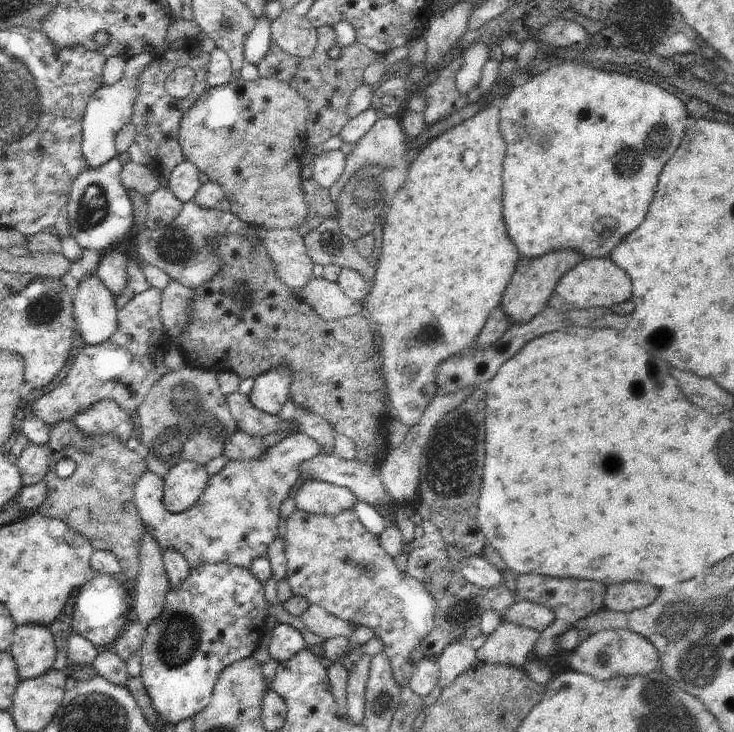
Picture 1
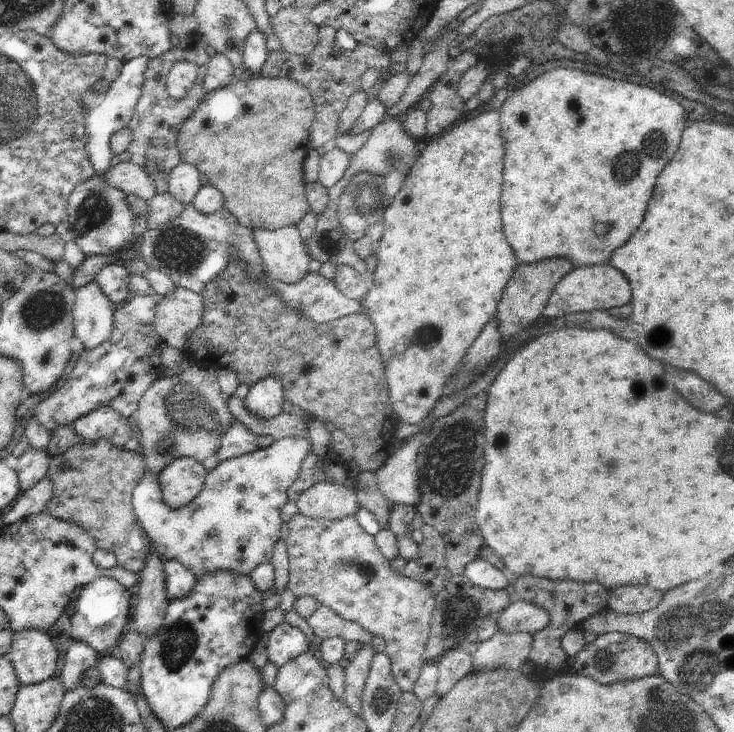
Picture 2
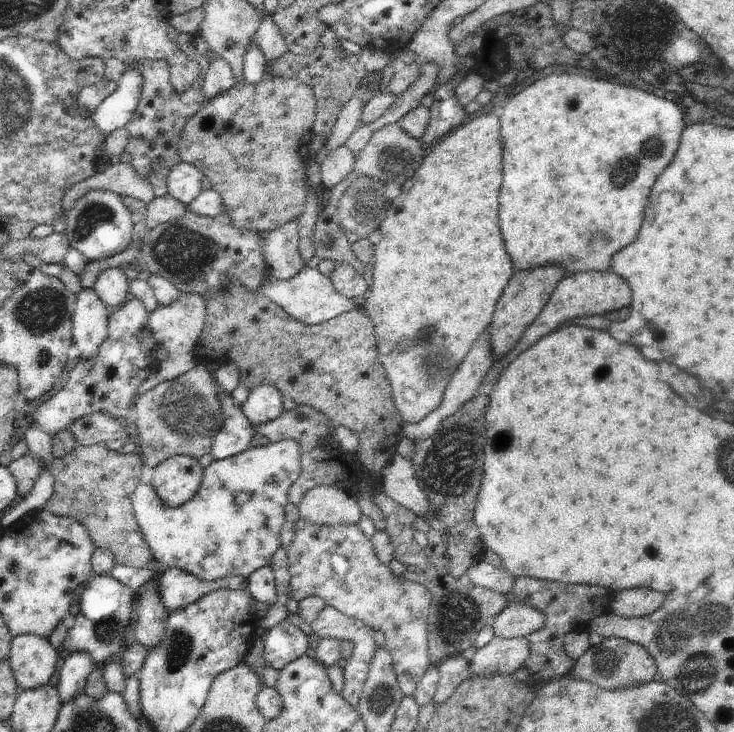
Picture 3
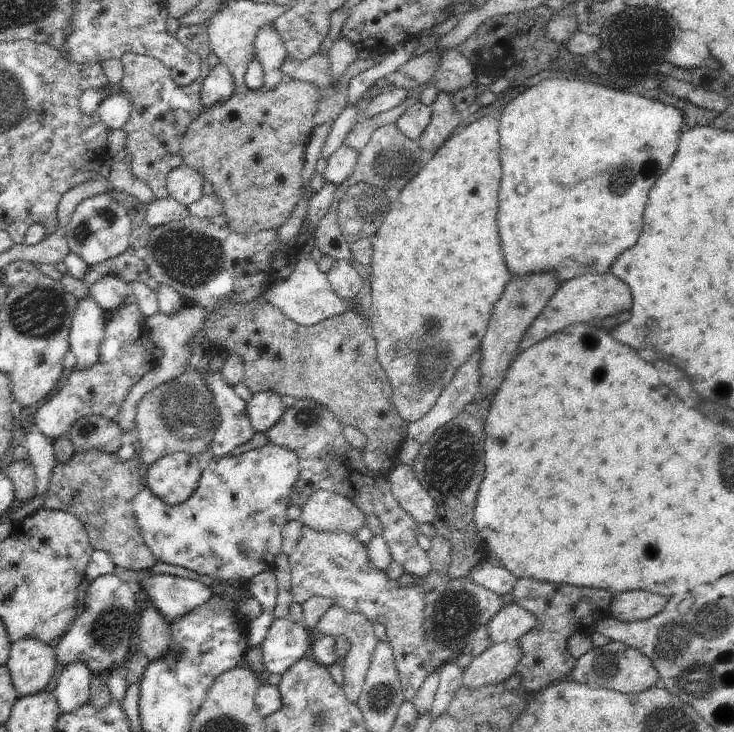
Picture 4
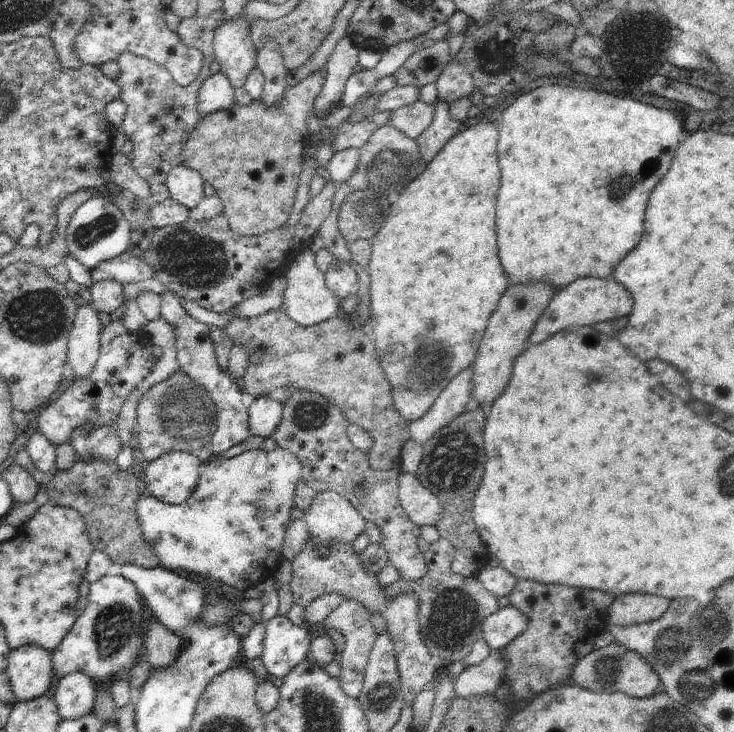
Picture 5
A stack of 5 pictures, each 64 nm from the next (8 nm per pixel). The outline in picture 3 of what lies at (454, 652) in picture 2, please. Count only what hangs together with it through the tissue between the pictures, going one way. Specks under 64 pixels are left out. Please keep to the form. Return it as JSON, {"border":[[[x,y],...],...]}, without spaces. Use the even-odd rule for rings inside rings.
{"border":[[[461,653],[442,660],[438,667],[437,691],[432,700],[435,709],[440,708],[454,694],[456,688],[469,678],[469,662],[464,660]]]}

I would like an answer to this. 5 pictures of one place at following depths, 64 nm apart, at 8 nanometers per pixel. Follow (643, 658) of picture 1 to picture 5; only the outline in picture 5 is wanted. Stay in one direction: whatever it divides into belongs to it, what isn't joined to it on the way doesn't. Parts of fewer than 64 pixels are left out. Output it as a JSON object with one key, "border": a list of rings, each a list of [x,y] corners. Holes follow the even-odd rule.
{"border":[[[618,643],[593,650],[577,659],[569,683],[595,693],[619,692],[639,699],[649,699],[662,689],[658,673],[640,655]]]}

